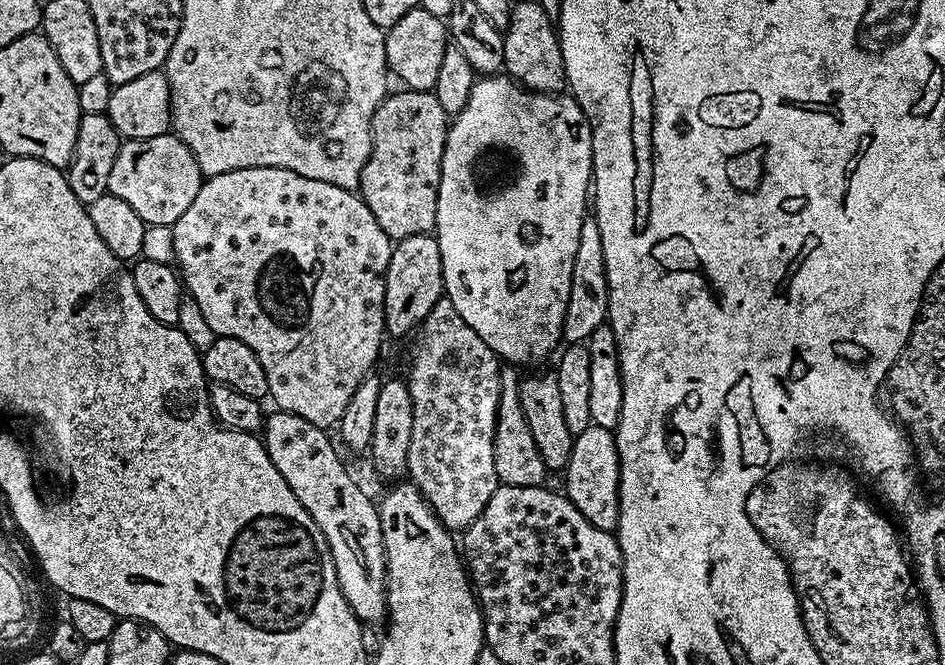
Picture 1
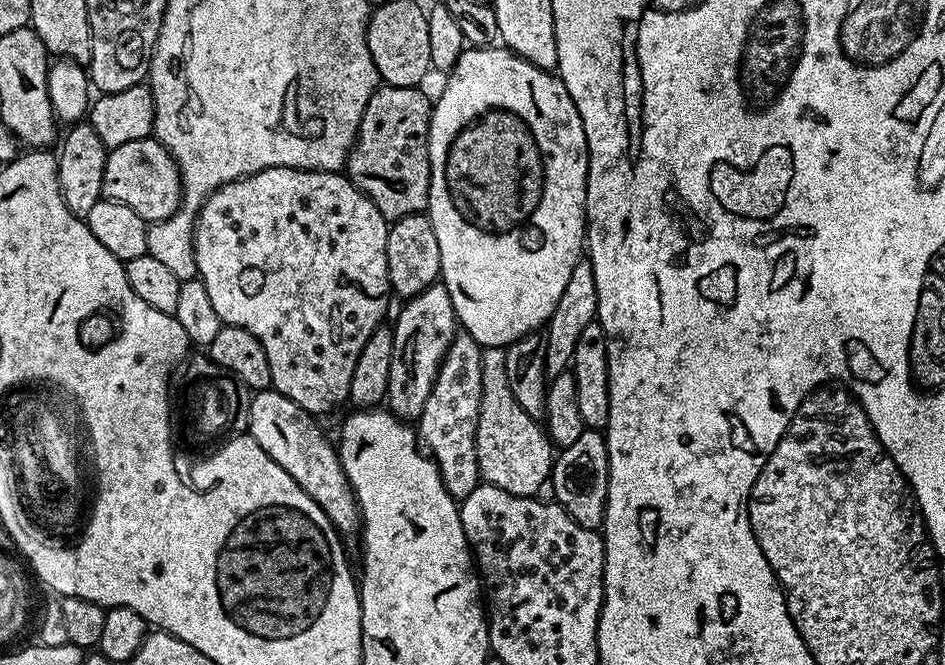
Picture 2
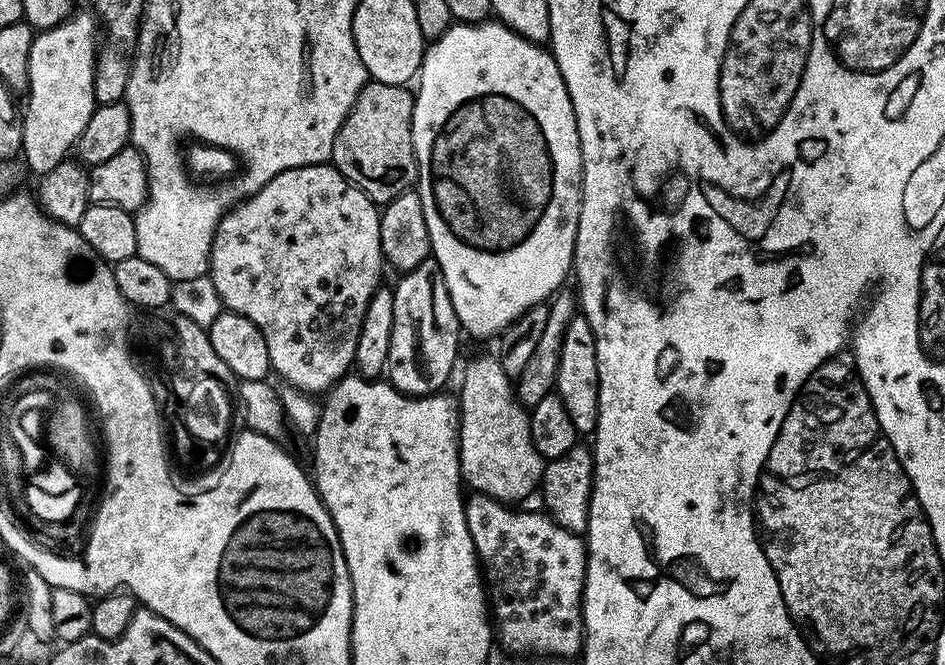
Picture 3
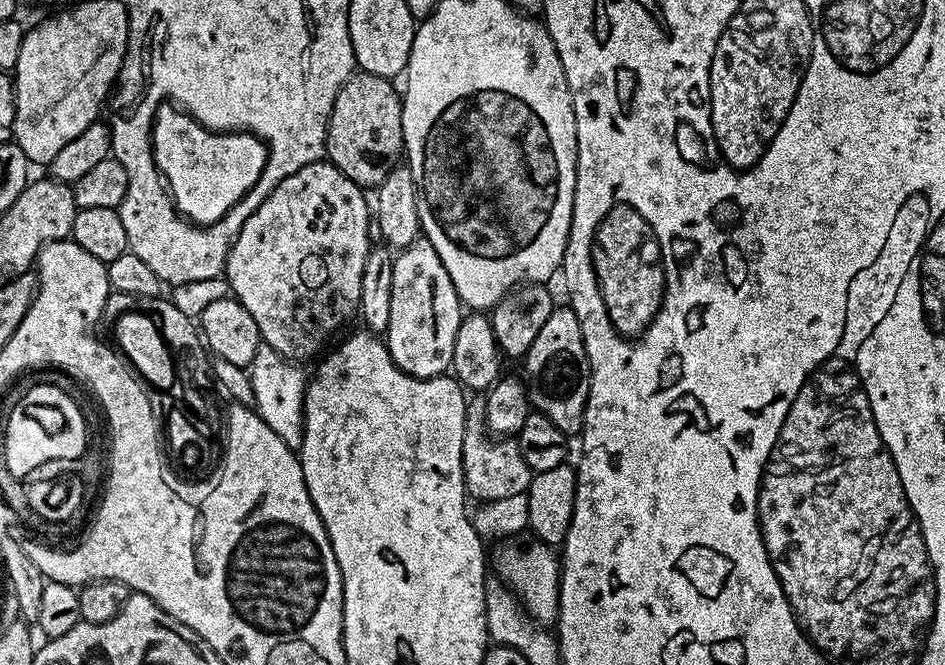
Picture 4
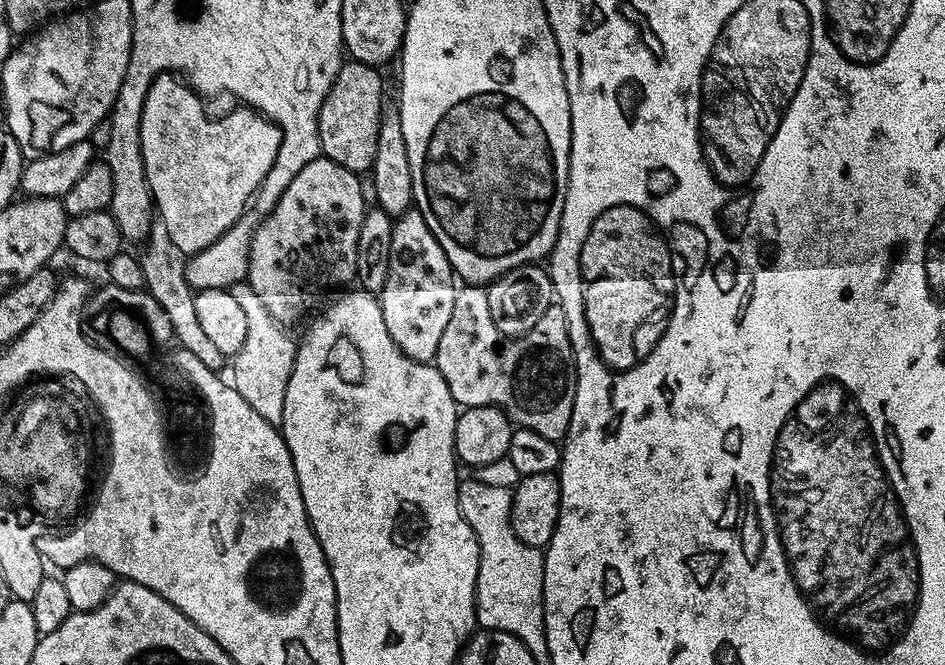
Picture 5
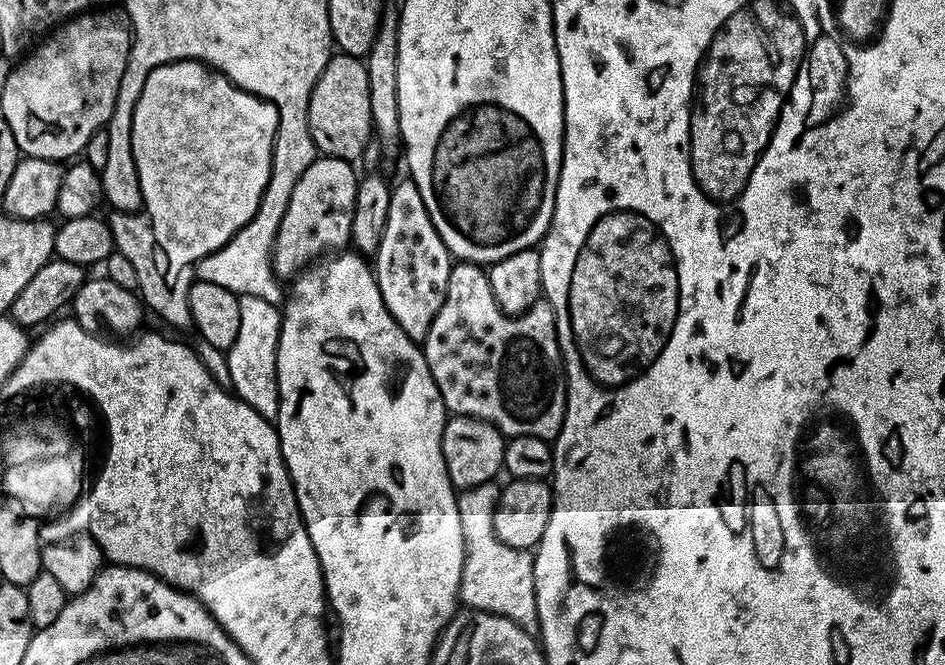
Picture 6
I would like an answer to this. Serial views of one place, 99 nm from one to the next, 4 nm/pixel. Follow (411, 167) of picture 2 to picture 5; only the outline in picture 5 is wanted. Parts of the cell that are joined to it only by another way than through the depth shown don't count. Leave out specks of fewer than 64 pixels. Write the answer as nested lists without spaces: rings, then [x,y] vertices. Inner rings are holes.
[[[349,59],[338,70],[338,78],[334,78],[334,86],[322,102],[322,110],[318,114],[318,138],[321,153],[338,166],[357,174],[367,173],[381,151],[382,139],[379,136],[379,126],[381,109],[385,101],[383,101],[384,80],[380,77],[380,72],[379,67],[364,64],[360,60]]]

